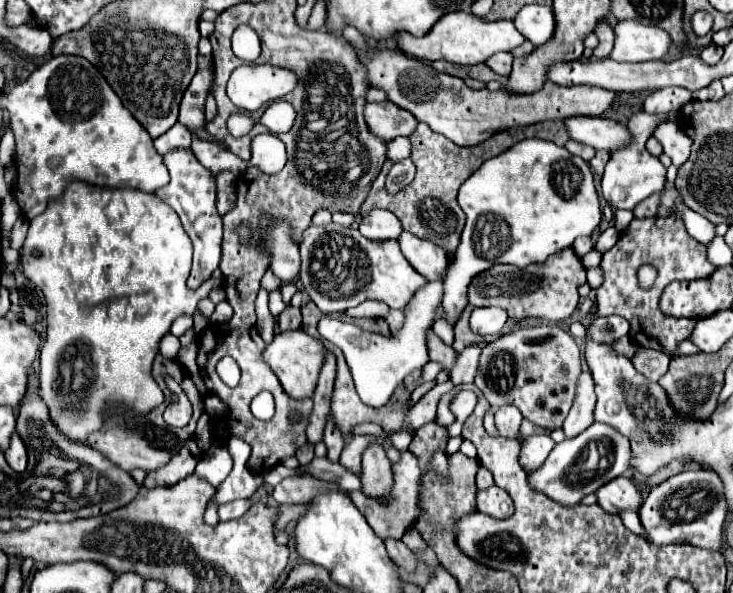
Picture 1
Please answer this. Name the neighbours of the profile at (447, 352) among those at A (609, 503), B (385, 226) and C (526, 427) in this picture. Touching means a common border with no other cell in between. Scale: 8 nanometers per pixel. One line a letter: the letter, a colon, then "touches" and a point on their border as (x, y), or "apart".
A: apart
B: apart
C: apart

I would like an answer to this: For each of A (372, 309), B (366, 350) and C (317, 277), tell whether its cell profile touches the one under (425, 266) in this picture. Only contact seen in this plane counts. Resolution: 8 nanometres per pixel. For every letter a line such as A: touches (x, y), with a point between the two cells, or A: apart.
A: apart
B: touches (436, 278)
C: touches (409, 262)

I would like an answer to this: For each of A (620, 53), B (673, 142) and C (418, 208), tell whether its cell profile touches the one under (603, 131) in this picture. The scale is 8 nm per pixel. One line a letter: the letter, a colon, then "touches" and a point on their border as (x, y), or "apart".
A: apart
B: apart
C: touches (565, 129)

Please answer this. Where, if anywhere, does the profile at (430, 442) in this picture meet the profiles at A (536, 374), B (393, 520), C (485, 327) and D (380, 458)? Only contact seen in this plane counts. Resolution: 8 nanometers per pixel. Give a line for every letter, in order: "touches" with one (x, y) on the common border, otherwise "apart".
A: apart
B: touches (416, 456)
C: apart
D: apart

